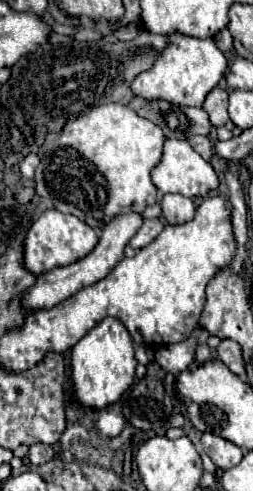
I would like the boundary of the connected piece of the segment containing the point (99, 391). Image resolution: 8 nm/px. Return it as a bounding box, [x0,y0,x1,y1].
[71,318,137,410]

